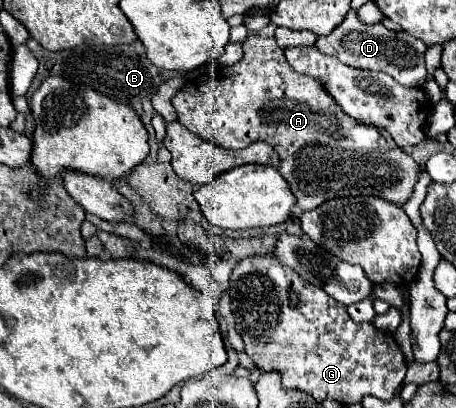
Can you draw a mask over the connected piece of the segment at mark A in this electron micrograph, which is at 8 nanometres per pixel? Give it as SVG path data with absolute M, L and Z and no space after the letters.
M248 35L242 49L244 55L238 63L220 67L212 75L202 75L176 93L172 105L176 109L178 121L186 129L232 151L244 149L258 139L270 143L280 155L278 171L290 183L296 203L302 207L302 211L310 211L328 199L346 195L374 195L400 207L406 203L406 199L410 199L420 167L394 141L390 141L386 131L372 125L360 125L342 113L316 79L304 77L288 65L284 51L276 45L274 37Z

